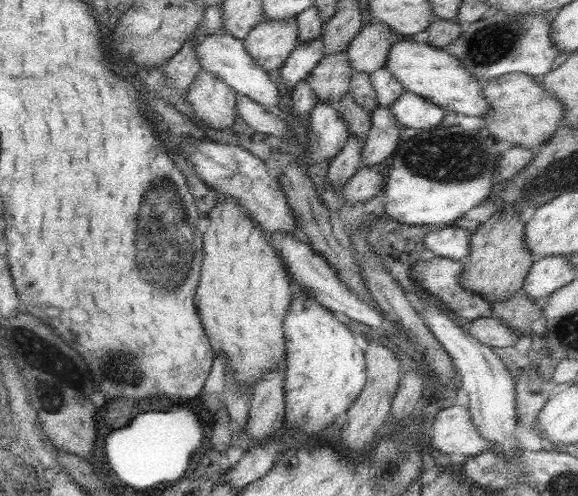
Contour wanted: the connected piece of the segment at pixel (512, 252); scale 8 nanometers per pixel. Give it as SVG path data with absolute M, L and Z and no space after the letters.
M507 209L498 210L478 225L469 238L467 256L459 276L461 287L489 304L508 299L515 291L521 289L525 274L529 272L532 264L531 253L527 251L523 238L524 223L520 214L513 209Z

